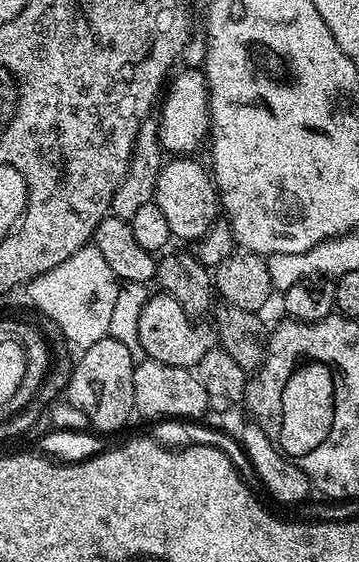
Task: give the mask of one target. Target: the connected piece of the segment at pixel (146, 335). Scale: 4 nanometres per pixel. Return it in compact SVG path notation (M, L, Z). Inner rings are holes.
M165 294L151 295L140 310L138 319L138 347L149 359L164 362L164 366L194 369L216 347L216 332L209 323L199 322L184 314L184 306L176 298Z

